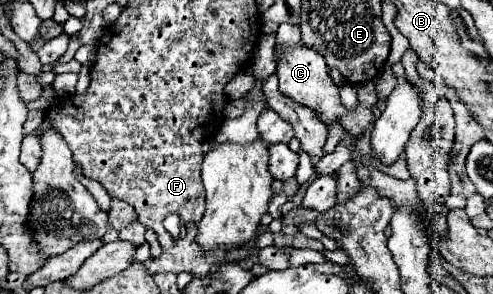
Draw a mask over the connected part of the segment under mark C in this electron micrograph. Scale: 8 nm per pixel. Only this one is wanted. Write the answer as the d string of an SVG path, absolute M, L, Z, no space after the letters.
M297 45L289 51L285 51L279 61L277 61L277 77L279 77L279 91L293 99L295 103L311 109L327 127L333 123L339 123L343 131L351 133L353 137L361 137L365 135L367 129L371 129L373 121L375 121L375 107L381 107L377 95L375 95L375 85L373 81L361 83L359 85L359 105L357 109L349 111L339 97L339 87L331 81L329 77L329 67L325 63L325 59L321 55L317 55L315 51L309 51L305 45Z

